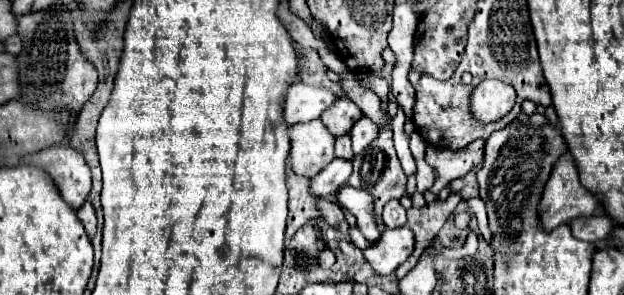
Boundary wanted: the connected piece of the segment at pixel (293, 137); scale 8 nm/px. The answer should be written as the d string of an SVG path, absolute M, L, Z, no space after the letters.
M320 119L290 127L290 165L296 175L314 177L334 159L334 135Z

